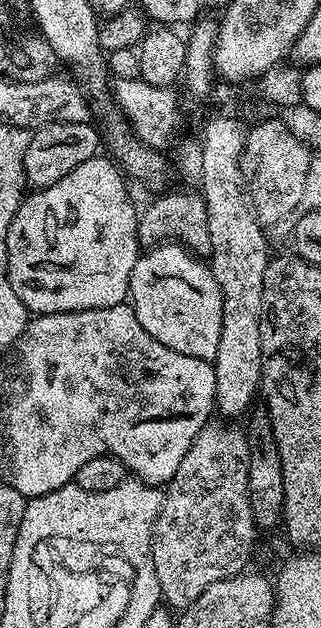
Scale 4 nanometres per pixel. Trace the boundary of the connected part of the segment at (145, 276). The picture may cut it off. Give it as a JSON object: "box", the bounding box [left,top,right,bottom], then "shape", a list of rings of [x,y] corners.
{"box":[128,243,223,363],"shape":[[[166,243],[164,245],[154,245],[148,251],[142,252],[131,271],[128,300],[131,302],[131,307],[135,311],[139,323],[143,323],[143,331],[147,331],[147,335],[159,339],[159,343],[163,343],[163,347],[171,347],[171,351],[179,351],[179,355],[195,355],[195,359],[203,359],[210,363],[217,358],[219,335],[223,327],[223,295],[221,294],[221,288],[215,279],[212,268],[202,258],[193,256],[184,245],[180,243]]]}

